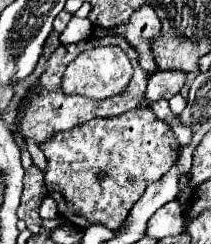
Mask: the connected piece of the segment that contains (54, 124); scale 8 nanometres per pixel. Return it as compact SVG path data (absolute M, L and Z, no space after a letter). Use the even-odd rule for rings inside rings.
M107 35L107 37L99 37L99 39L97 39L97 37L91 37L91 39L85 39L85 41L73 43L73 45L59 45L59 47L49 55L47 67L45 67L43 75L39 77L39 81L37 81L37 85L35 85L31 97L27 99L27 103L21 105L21 111L19 111L19 115L17 115L17 117L19 117L19 121L17 121L17 123L19 123L17 135L19 135L21 139L25 139L25 141L27 141L27 139L33 139L37 145L41 145L41 143L45 143L53 133L57 133L57 131L61 131L61 129L71 129L71 127L75 127L75 125L79 125L79 123L85 123L85 121L91 121L91 119L95 119L95 117L117 117L117 115L121 115L121 113L125 113L125 111L137 107L137 105L143 101L143 89L145 89L145 85L147 85L147 73L143 73L143 69L139 67L139 63L137 63L137 53L135 53L135 49L127 43L125 37L119 37L119 35L113 35L113 37L111 37L111 35ZM99 45L119 45L119 47L129 55L135 73L133 73L133 77L131 77L127 89L125 89L123 93L119 93L119 95L113 95L113 97L101 99L101 101L97 101L97 99L87 99L87 97L77 97L77 95L65 95L65 93L61 91L61 77L63 77L63 73L65 73L65 67L67 67L81 51L91 49L91 47L99 47Z

